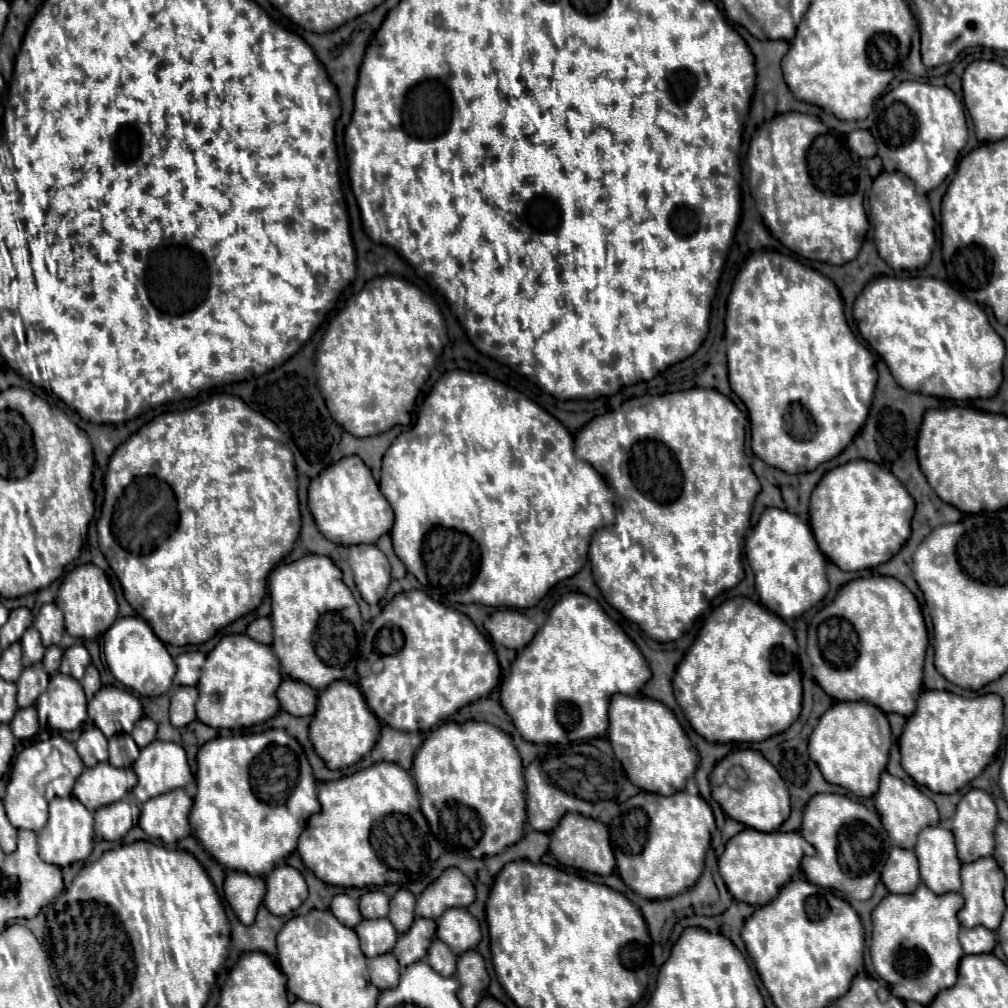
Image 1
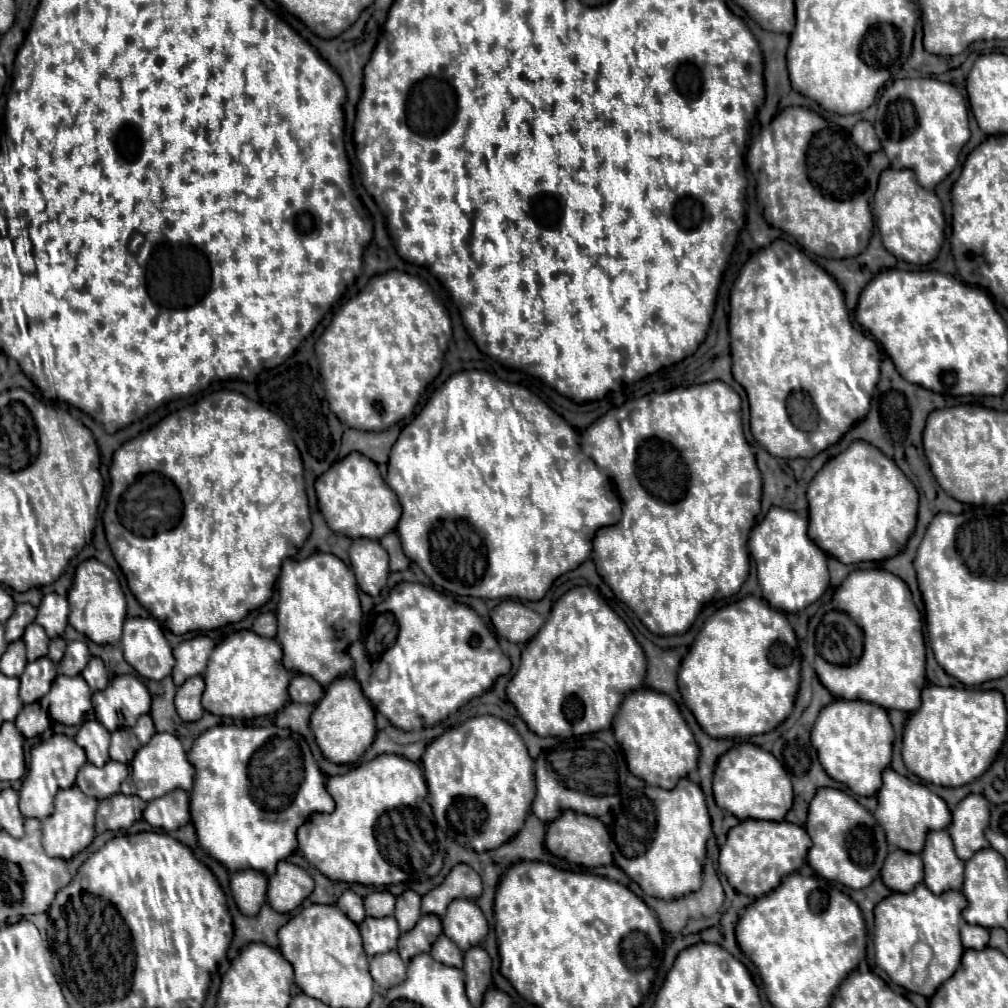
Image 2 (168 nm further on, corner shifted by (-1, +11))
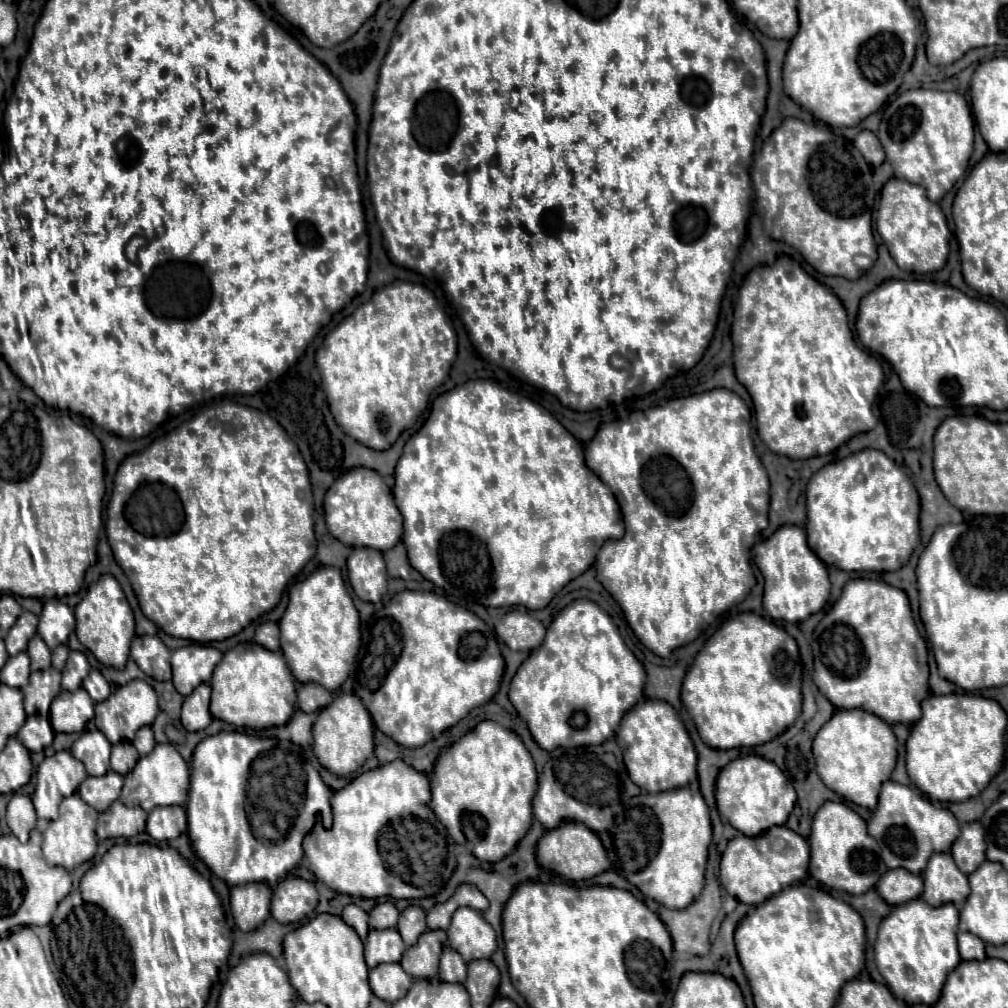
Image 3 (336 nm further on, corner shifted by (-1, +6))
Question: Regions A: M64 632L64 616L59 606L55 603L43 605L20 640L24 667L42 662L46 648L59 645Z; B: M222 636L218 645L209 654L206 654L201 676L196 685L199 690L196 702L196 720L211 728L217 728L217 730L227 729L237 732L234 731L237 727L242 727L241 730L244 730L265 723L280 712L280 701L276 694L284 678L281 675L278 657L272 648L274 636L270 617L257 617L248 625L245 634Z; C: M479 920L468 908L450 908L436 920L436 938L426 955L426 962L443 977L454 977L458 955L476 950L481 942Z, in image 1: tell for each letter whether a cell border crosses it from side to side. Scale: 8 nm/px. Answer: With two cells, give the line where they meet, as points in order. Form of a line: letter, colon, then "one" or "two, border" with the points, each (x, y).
A: two, border (32, 625), (39, 633), (40, 640), (46, 647)
B: two, border (245, 634), (263, 644), (271, 646)
C: two, border (436, 938), (442, 940), (457, 955)

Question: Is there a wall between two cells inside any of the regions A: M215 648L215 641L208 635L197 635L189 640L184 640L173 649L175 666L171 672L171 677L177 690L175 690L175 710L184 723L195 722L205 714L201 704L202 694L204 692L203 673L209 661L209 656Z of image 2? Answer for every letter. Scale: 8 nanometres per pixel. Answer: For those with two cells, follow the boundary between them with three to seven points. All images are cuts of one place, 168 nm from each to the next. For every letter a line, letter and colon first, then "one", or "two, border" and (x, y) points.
A: two, border (202, 675), (188, 677), (177, 687)

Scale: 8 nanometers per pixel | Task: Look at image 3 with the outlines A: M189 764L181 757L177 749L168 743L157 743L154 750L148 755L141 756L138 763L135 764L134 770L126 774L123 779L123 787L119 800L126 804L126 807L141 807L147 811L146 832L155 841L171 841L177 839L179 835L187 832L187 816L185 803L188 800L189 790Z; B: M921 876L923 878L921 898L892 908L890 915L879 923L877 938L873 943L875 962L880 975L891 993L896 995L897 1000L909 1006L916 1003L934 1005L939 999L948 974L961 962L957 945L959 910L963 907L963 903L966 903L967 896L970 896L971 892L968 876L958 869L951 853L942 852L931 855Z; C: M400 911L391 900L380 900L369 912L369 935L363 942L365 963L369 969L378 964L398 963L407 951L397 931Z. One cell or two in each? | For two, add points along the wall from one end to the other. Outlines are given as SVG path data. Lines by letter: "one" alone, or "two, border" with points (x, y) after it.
A: two, border (184, 806), (155, 806), (148, 812)
B: two, border (921, 898), (934, 907), (951, 902), (959, 909)
C: two, border (369, 928), (377, 930), (384, 930), (390, 927), (396, 928)

